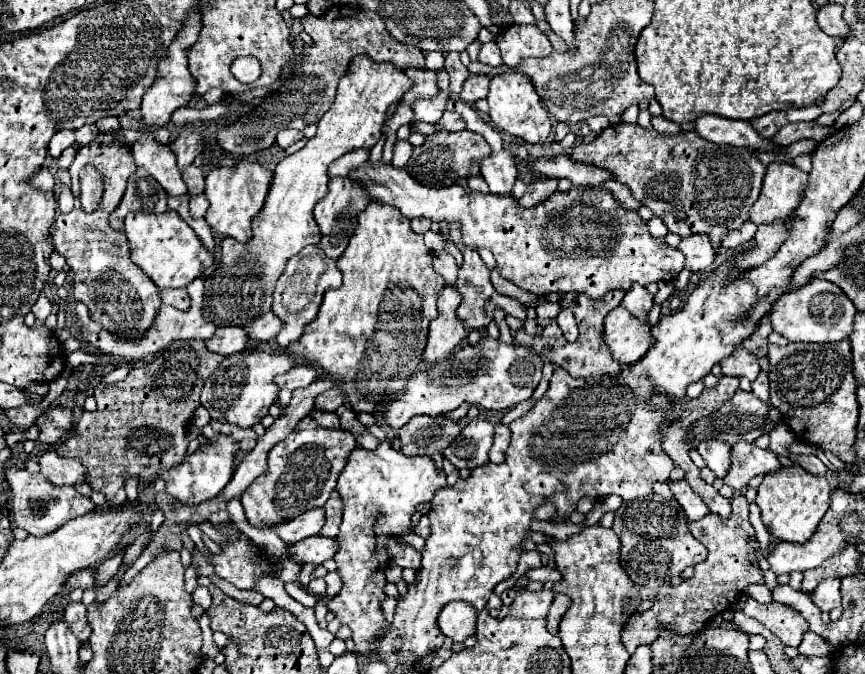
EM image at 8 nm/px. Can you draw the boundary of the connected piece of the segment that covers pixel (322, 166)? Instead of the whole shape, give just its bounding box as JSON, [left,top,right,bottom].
[203,56,411,326]

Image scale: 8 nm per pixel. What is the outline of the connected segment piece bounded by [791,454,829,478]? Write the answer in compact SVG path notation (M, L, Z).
M811 454L811 456L791 456L791 460L797 462L799 466L803 466L805 470L809 470L811 474L819 476L819 478L825 478L827 472L829 472L829 468L815 454Z

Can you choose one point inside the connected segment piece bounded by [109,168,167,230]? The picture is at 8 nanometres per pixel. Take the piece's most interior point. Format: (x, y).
(143, 194)

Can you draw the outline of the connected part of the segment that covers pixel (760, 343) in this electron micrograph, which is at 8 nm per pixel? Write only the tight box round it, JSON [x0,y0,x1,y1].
[741,318,771,356]

